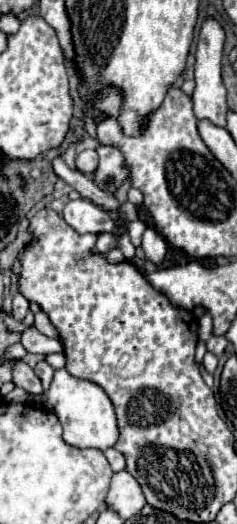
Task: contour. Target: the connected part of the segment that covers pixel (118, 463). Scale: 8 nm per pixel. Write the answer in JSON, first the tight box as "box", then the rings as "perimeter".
{"box":[103,449,125,473],"perimeter":[[[105,449],[103,451],[103,455],[107,457],[107,461],[109,461],[109,465],[111,465],[111,469],[117,473],[117,471],[123,471],[125,469],[125,457],[117,451],[117,449]]]}

